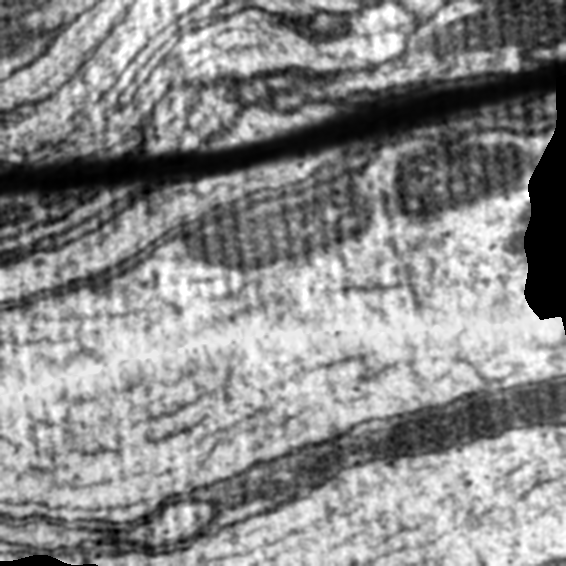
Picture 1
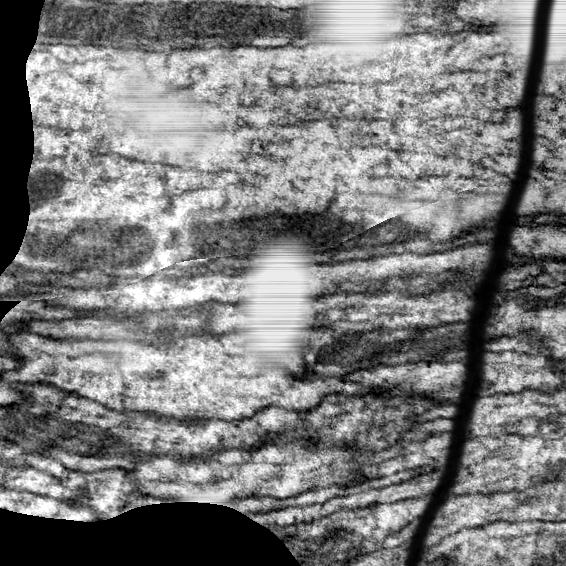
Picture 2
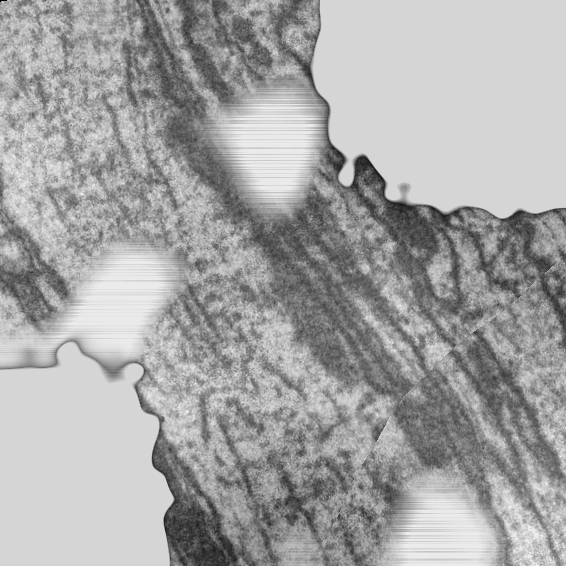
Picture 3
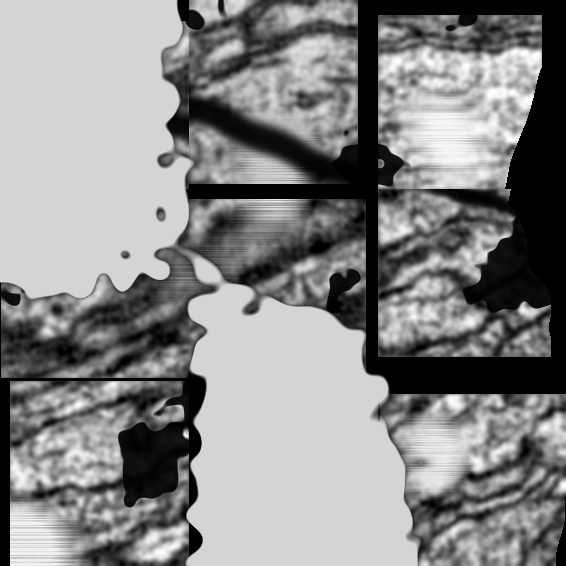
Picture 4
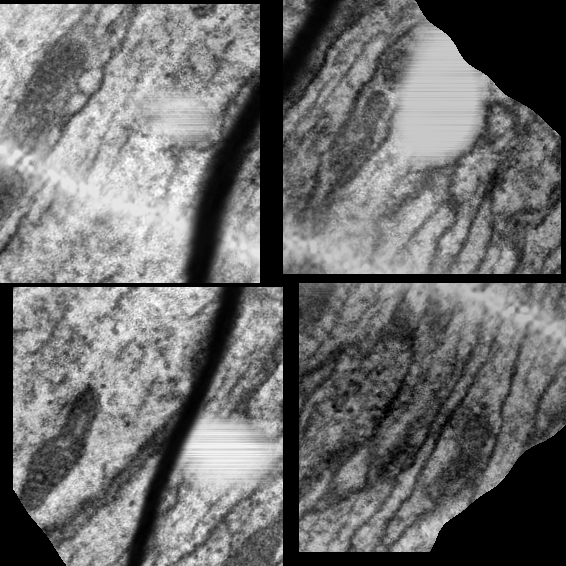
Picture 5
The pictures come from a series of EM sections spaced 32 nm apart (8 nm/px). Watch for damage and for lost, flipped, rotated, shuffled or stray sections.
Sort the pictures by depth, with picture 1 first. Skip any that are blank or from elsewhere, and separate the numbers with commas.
1, 2, 3, 4, 5

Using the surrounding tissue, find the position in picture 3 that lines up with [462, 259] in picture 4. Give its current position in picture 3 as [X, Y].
[255, 13]

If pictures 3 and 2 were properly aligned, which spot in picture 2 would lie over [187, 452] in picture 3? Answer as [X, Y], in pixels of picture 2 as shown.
[219, 60]

